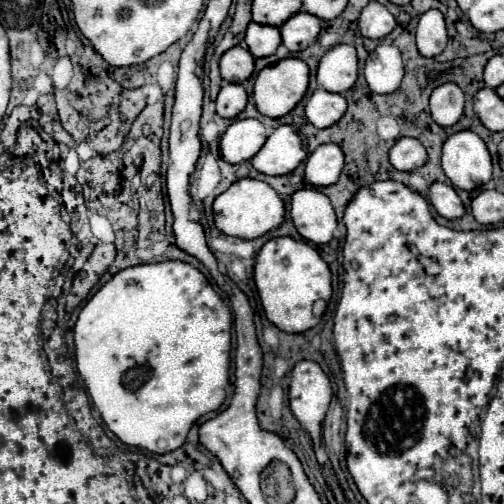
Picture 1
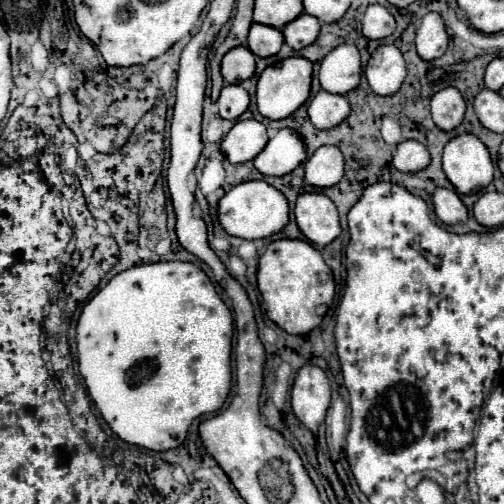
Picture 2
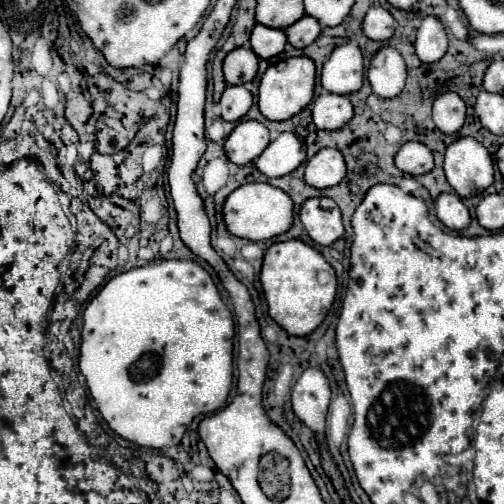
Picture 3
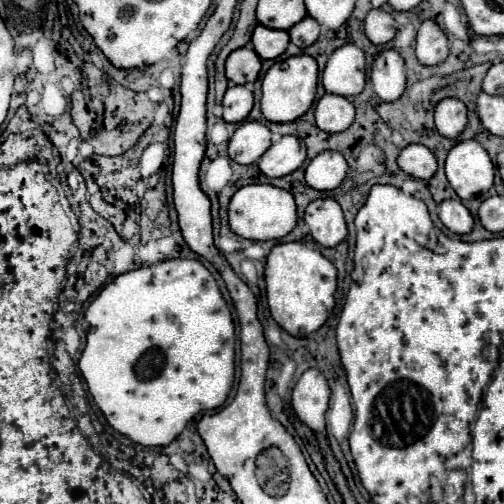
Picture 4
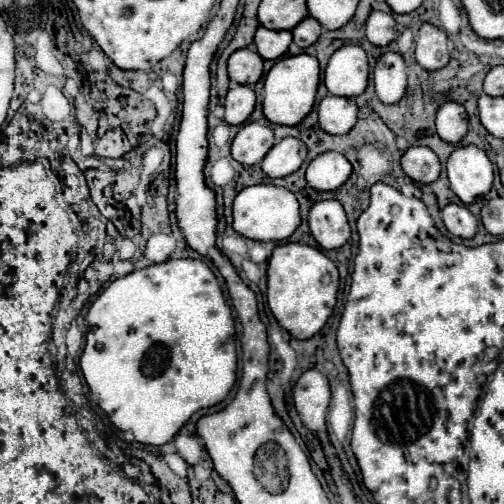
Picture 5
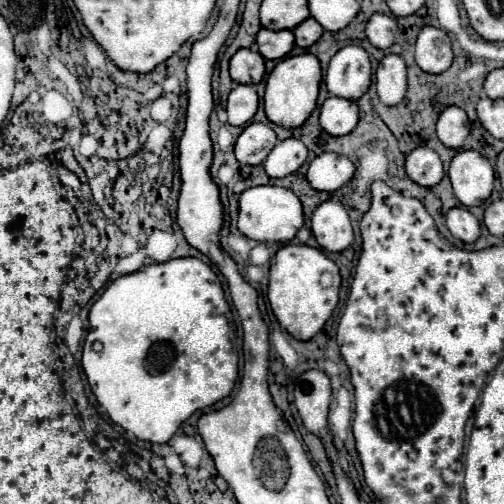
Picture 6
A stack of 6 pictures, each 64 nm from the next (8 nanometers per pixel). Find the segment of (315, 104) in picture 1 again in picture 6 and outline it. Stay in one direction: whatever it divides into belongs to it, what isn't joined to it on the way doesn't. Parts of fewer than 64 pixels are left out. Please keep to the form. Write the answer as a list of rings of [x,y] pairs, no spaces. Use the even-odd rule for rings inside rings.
[[[330,96],[320,108],[320,126],[330,136],[350,134],[358,124],[358,106],[354,100]]]

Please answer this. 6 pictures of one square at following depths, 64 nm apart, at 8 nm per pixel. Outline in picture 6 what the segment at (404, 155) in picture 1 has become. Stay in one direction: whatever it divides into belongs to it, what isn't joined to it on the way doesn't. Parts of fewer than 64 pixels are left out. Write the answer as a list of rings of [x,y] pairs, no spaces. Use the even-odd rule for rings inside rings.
[[[414,148],[406,156],[406,174],[420,186],[434,186],[442,180],[444,168],[440,156],[430,148]]]

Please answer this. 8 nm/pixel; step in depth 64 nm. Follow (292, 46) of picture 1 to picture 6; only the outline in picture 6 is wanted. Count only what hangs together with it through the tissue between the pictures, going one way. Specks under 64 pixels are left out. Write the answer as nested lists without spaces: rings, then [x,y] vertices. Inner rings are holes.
[[[308,18],[308,20],[304,20],[304,24],[298,24],[292,32],[294,32],[296,44],[300,48],[310,48],[322,36],[324,28],[314,18]]]

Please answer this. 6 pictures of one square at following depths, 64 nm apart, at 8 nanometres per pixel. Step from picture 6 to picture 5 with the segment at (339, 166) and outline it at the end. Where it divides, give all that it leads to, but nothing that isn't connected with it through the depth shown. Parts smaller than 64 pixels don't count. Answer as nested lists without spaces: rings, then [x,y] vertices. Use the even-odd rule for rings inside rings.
[[[324,152],[316,156],[306,168],[306,182],[314,190],[328,192],[340,188],[352,172],[350,162],[338,152]]]

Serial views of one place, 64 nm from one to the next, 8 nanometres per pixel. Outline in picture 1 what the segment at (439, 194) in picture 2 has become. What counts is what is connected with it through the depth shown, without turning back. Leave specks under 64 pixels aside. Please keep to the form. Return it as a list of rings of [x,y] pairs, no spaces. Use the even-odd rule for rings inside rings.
[[[434,182],[428,190],[430,202],[436,208],[436,212],[448,220],[456,220],[464,216],[464,206],[460,196],[456,194],[454,186],[444,184],[444,182]]]

